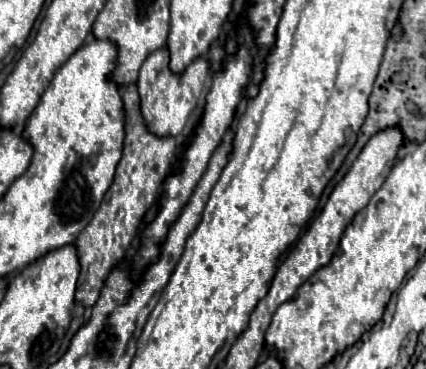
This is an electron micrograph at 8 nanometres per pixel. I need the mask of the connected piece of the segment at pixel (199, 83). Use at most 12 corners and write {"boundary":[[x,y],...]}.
{"boundary":[[169,52],[139,70],[141,116],[155,136],[181,136],[201,104],[209,64],[181,74]]}

